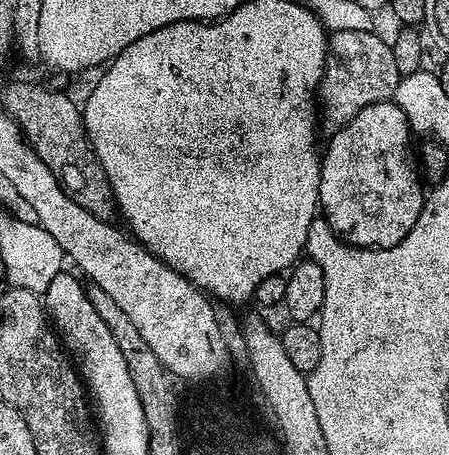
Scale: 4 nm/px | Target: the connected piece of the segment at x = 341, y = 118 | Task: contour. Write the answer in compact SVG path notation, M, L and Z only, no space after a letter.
M341 30L330 34L317 90L319 127L324 134L338 131L359 109L392 100L401 74L395 66L392 44L377 34L363 30Z

